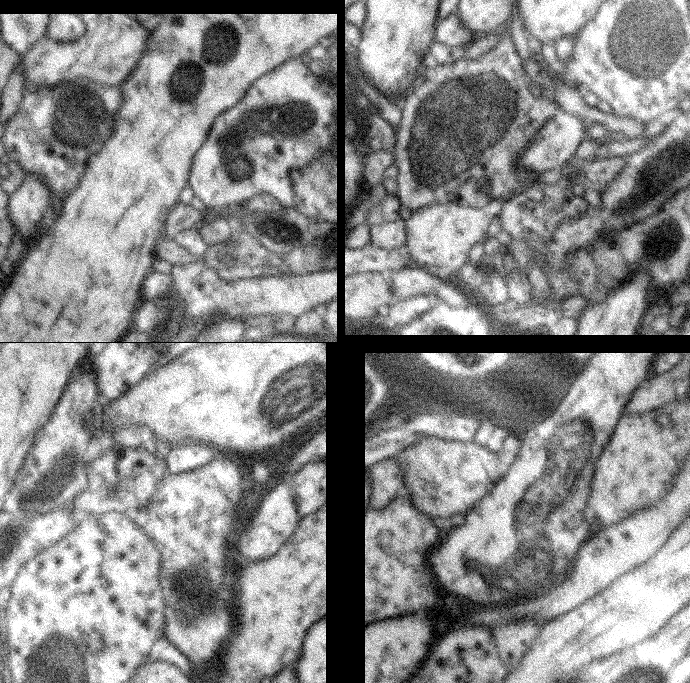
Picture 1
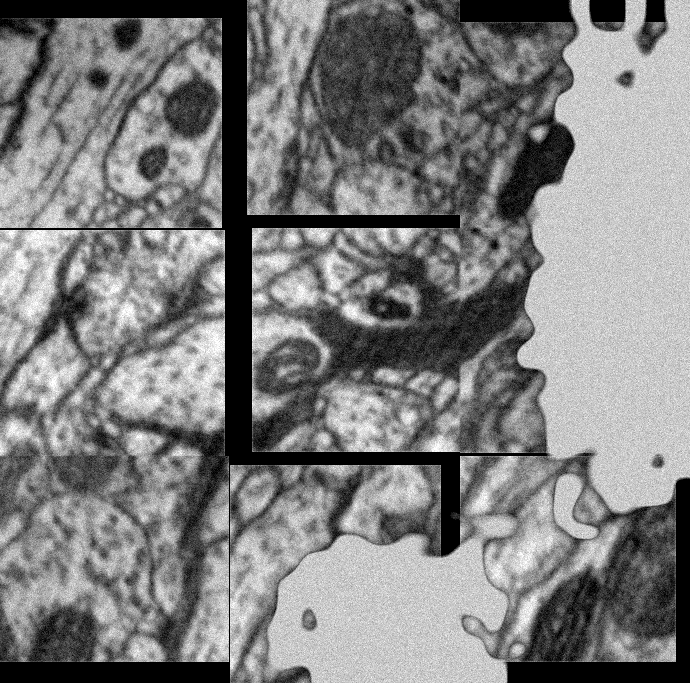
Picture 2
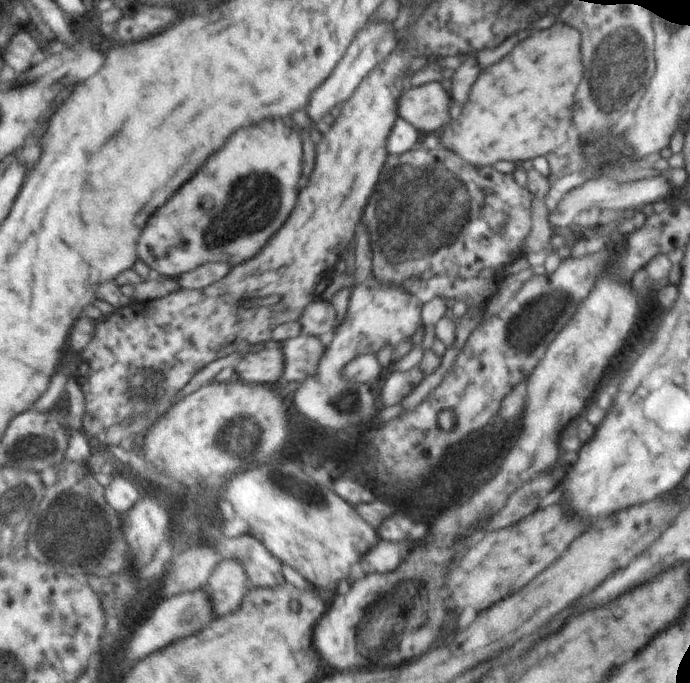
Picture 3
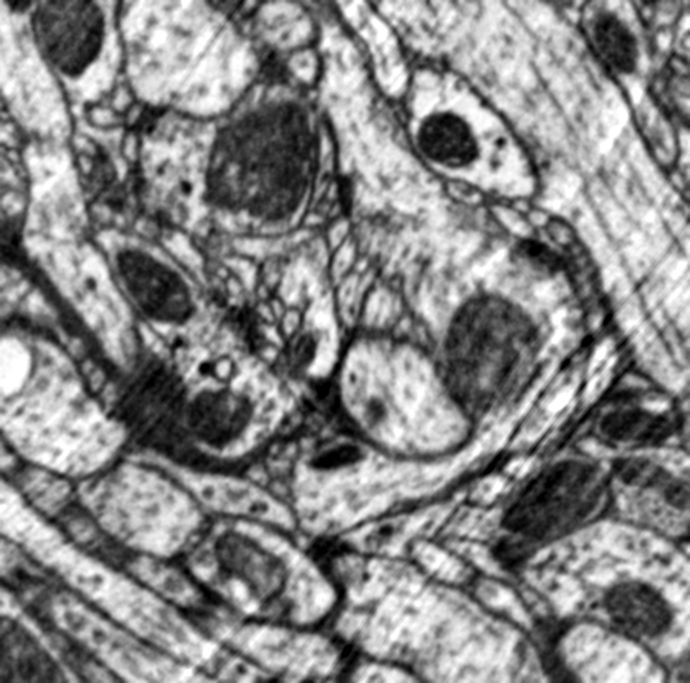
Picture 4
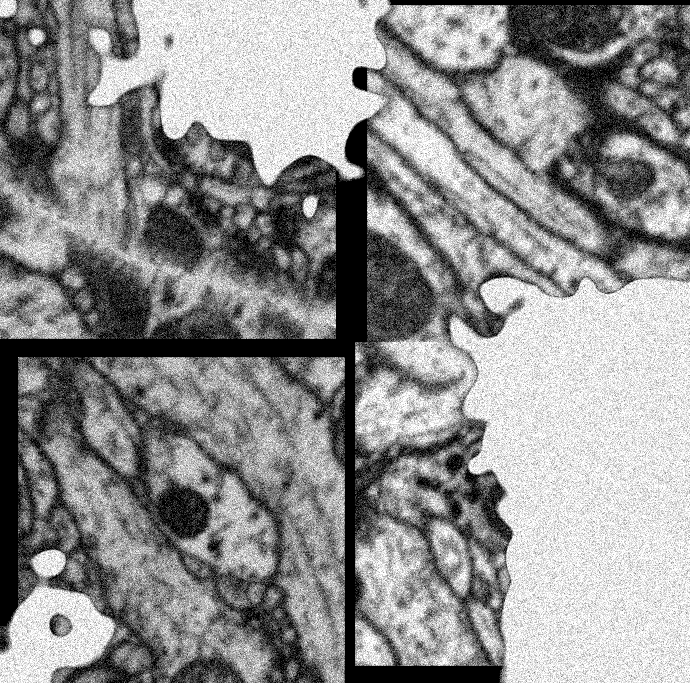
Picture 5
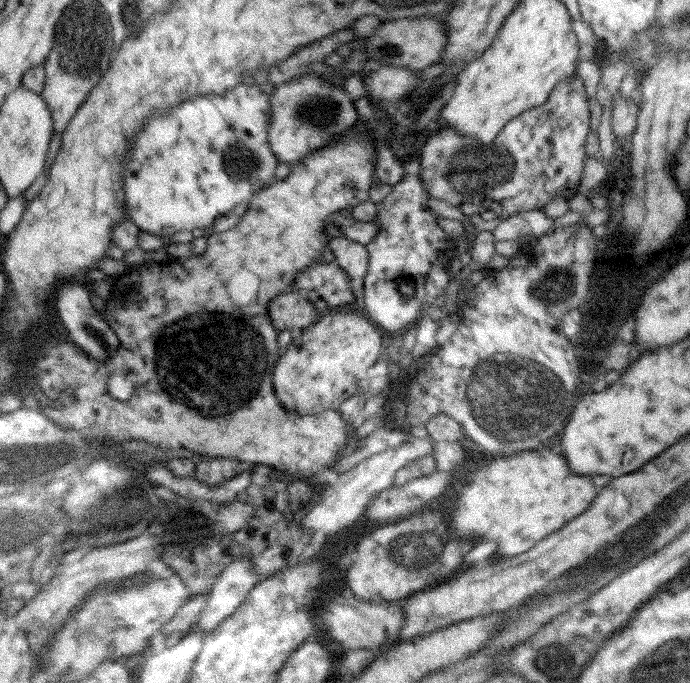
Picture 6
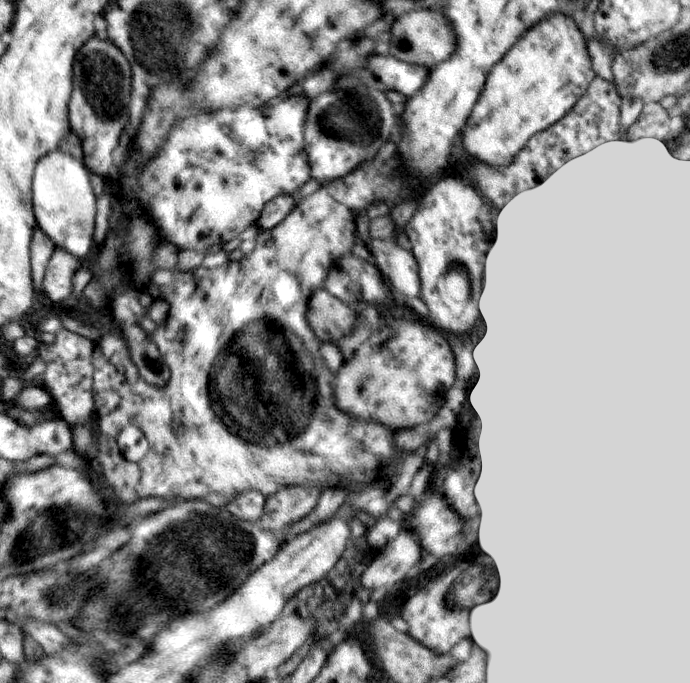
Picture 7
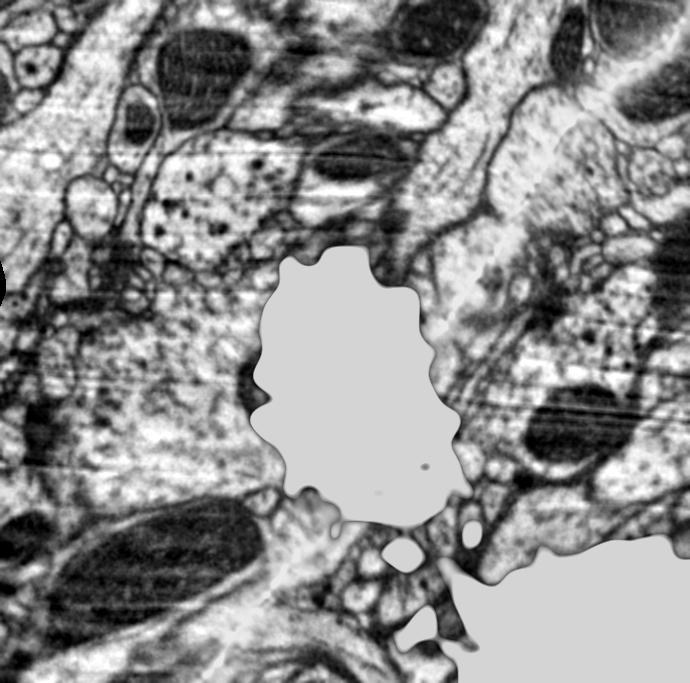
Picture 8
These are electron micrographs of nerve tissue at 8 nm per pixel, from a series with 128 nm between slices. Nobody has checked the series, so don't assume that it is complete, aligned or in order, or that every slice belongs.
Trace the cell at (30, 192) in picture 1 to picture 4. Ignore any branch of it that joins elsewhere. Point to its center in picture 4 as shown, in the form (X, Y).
(612, 27)

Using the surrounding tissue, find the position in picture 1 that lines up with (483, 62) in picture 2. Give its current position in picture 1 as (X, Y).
(607, 93)

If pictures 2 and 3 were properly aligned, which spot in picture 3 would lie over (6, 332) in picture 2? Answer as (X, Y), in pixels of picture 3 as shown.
(26, 382)

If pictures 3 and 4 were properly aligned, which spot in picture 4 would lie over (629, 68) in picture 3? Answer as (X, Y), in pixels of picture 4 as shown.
(53, 25)

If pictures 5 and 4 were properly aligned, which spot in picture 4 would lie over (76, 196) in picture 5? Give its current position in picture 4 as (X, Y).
(56, 255)

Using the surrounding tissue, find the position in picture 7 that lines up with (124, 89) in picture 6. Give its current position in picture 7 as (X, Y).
(158, 127)

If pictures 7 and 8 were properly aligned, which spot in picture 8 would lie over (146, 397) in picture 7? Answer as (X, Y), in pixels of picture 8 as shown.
(155, 401)

